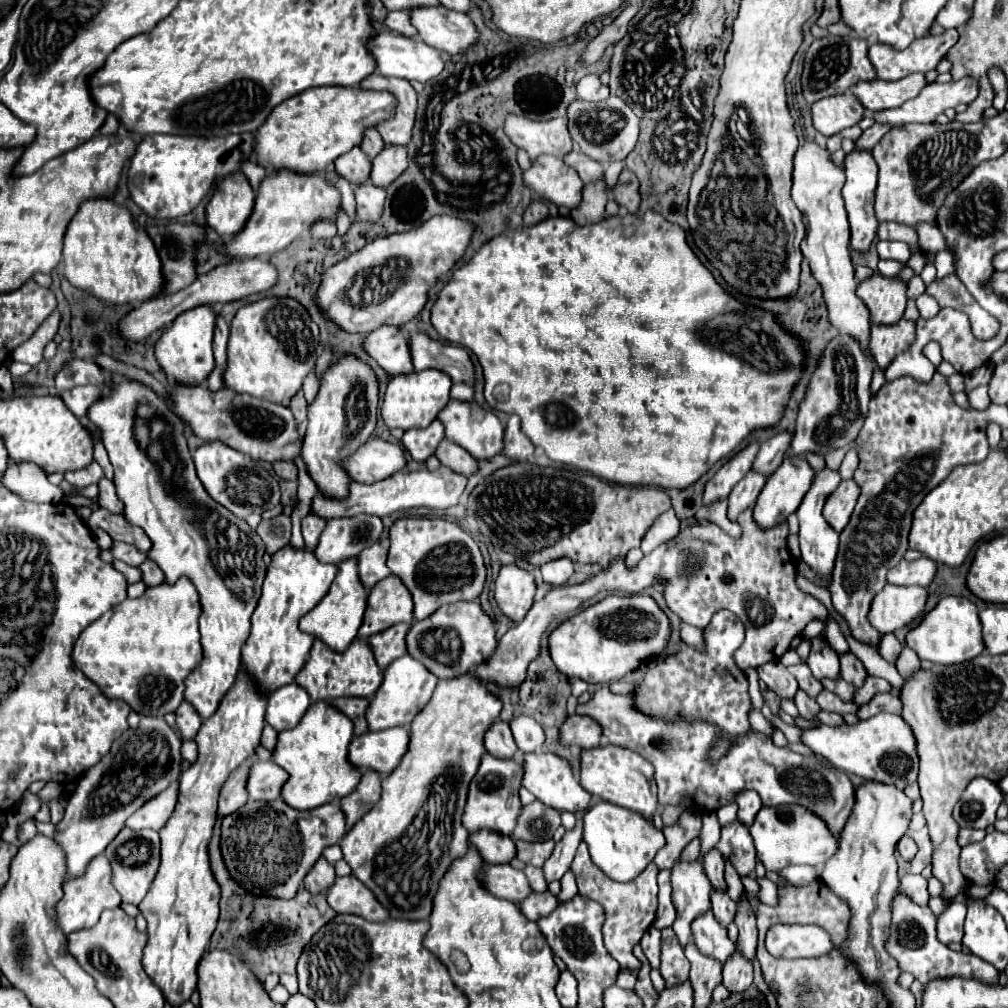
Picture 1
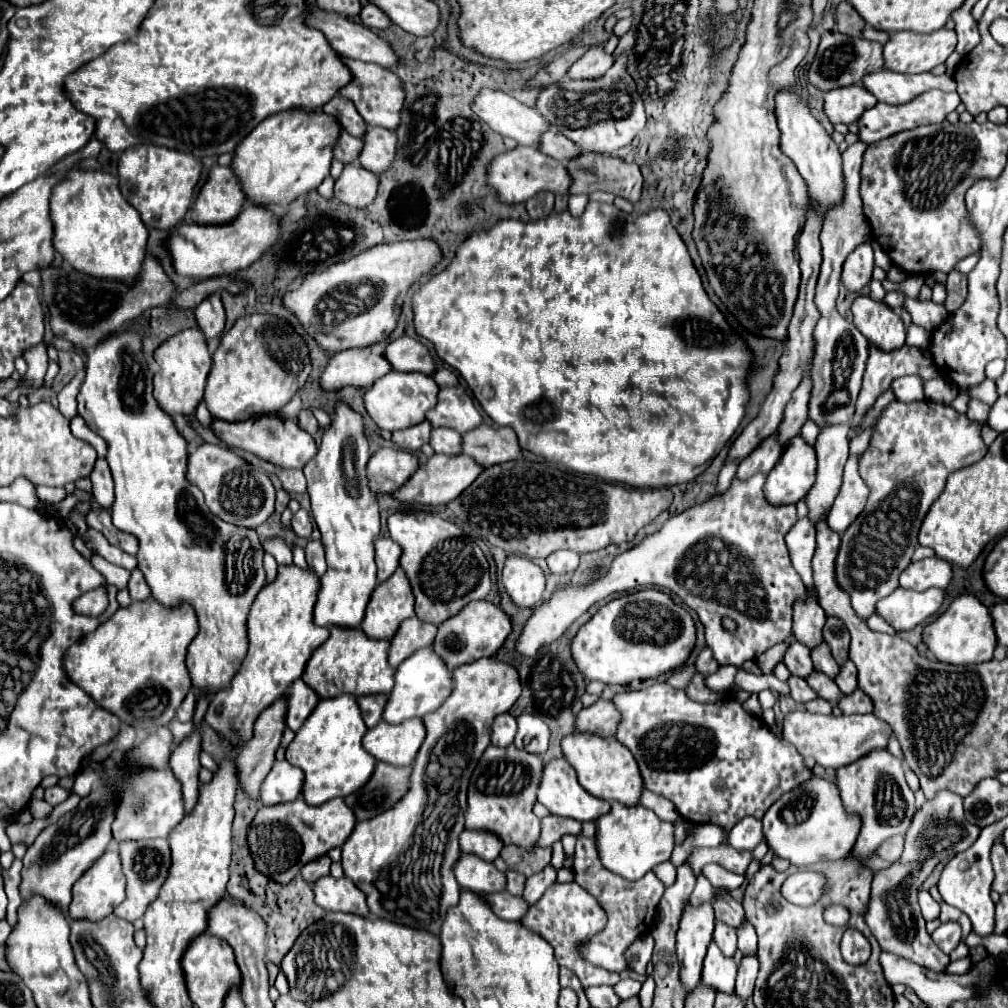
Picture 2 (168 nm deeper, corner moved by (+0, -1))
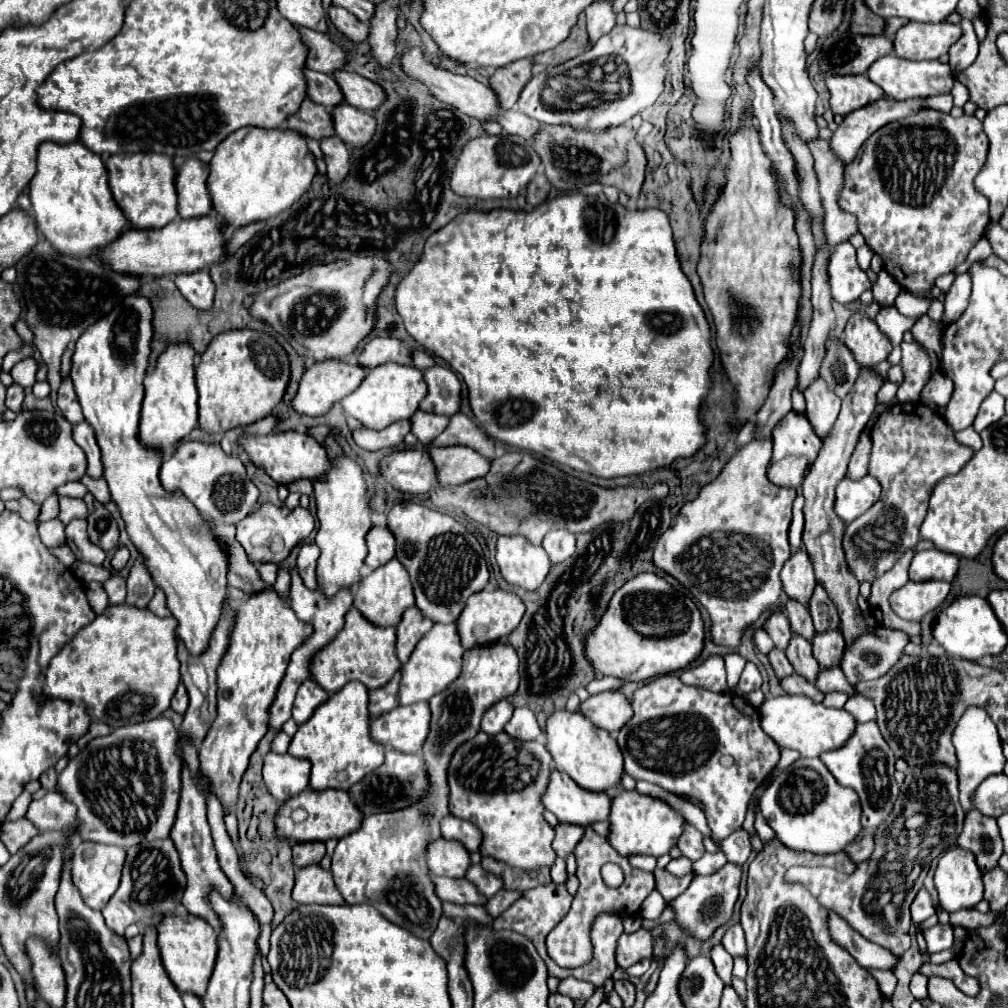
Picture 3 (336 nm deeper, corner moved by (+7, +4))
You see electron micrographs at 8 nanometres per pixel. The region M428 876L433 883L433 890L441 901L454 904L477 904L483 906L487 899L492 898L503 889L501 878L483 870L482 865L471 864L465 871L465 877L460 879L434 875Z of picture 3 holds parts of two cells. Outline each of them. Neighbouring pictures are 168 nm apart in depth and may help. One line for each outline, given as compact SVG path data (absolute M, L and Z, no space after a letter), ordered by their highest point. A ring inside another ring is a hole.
M480 863L471 864L468 870L465 871L465 877L473 887L477 888L477 893L480 893L481 897L485 897L486 900L492 898L503 889L501 878L483 870Z
M429 872L428 876L433 883L433 890L441 901L454 902L454 904L477 904L483 906L486 899L477 893L477 888L466 880L447 878L445 876L434 875Z

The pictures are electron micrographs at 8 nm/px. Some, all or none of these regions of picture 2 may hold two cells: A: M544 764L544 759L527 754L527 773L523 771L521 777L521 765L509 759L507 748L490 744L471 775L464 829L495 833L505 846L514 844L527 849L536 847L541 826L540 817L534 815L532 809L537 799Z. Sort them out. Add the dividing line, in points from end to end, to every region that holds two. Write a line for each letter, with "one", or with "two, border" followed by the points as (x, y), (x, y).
A: one

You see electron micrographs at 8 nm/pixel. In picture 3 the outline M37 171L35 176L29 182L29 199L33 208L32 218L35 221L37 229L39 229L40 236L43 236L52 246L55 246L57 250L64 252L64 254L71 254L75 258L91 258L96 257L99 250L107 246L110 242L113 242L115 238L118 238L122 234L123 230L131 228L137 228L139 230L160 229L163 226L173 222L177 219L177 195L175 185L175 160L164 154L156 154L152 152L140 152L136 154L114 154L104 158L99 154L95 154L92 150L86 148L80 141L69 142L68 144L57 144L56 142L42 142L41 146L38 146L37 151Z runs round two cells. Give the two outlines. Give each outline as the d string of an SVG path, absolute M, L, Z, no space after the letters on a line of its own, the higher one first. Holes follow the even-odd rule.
M47 141L38 146L36 163L36 174L28 185L28 196L33 208L32 218L40 236L49 240L57 250L71 254L75 258L96 257L100 249L118 238L123 230L129 229L128 220L124 213L121 213L110 192L104 156L95 154L80 141L68 144Z
M152 152L125 153L106 156L104 163L110 192L131 228L160 229L178 218L173 158Z

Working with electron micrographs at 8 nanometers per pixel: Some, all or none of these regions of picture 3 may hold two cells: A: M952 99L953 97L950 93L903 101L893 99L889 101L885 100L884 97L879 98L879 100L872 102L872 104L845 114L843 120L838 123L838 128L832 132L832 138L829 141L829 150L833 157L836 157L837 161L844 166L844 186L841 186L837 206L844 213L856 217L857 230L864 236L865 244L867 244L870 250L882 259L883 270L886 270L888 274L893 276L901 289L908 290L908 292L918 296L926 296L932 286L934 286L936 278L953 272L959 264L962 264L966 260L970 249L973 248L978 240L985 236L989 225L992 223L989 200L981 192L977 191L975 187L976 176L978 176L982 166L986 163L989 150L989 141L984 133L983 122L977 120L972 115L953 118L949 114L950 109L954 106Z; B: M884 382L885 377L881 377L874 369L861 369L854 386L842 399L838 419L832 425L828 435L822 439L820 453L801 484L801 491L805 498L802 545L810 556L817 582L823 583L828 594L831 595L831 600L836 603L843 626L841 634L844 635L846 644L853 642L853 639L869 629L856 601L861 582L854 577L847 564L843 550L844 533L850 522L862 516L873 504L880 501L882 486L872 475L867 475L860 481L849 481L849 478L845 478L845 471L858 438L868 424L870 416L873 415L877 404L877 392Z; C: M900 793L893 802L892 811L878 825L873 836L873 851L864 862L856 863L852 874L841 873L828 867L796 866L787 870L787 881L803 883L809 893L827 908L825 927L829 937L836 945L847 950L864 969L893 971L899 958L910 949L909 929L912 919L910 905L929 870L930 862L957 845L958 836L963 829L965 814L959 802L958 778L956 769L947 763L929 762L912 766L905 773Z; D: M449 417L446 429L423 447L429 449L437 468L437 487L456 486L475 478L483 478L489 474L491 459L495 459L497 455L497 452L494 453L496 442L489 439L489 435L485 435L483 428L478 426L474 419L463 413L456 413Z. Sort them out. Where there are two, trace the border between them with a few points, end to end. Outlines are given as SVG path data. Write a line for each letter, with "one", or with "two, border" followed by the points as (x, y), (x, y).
A: two, border (948, 113), (923, 106), (880, 126), (863, 142), (855, 157), (845, 167)
B: two, border (844, 476), (836, 485), (834, 491), (834, 511), (847, 524)
C: two, border (827, 910), (834, 910), (863, 937), (887, 949), (898, 959)
D: two, border (429, 449), (435, 446), (462, 444), (476, 449), (490, 459)

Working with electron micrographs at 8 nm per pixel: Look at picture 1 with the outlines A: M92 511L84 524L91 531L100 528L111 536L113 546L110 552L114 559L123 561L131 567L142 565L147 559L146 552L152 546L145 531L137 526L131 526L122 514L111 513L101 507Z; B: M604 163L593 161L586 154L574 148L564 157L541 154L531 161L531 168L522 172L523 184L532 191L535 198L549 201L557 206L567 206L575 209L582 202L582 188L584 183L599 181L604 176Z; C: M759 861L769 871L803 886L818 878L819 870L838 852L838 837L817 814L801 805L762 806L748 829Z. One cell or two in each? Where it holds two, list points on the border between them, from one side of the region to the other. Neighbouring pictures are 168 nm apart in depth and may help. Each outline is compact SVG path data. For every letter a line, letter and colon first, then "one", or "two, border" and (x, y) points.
A: two, border (113, 541), (125, 541), (145, 553)
B: two, border (564, 157), (563, 159), (584, 182)
C: two, border (818, 870), (812, 865), (792, 864), (777, 872)

